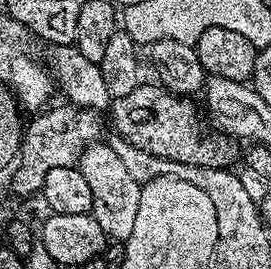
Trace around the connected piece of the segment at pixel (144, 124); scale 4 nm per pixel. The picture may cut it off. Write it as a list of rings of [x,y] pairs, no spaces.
[[[142,83],[134,87],[130,95],[122,95],[113,100],[110,106],[112,125],[121,137],[121,142],[138,147],[150,155],[181,161],[187,165],[226,169],[235,166],[235,161],[237,164],[237,142],[225,133],[209,131],[198,105],[196,110],[195,100],[181,97],[179,93],[171,93],[159,83],[151,84]]]

